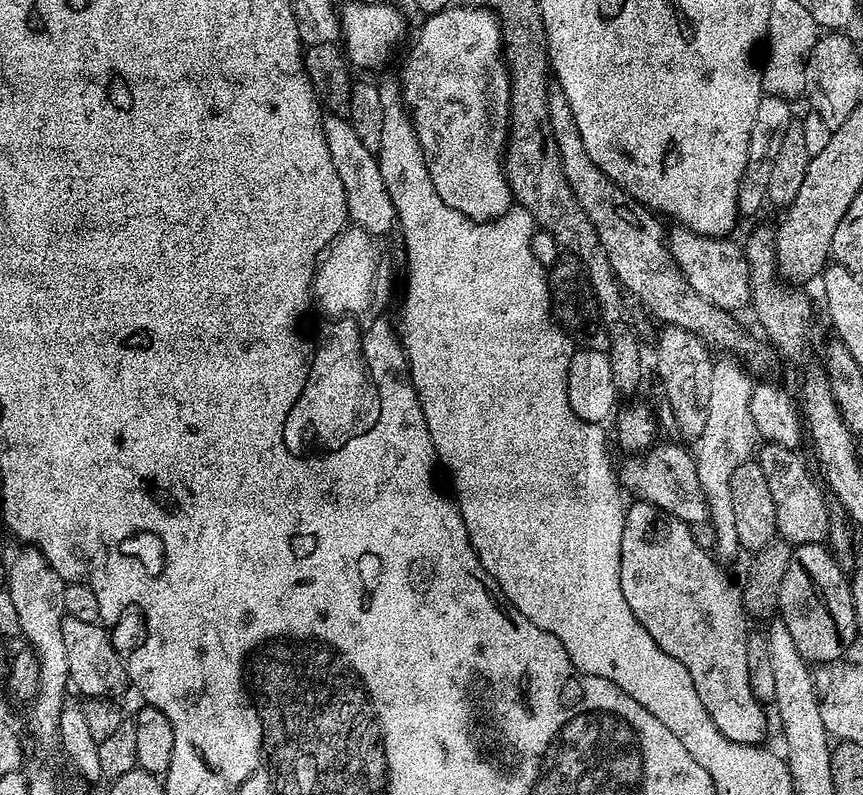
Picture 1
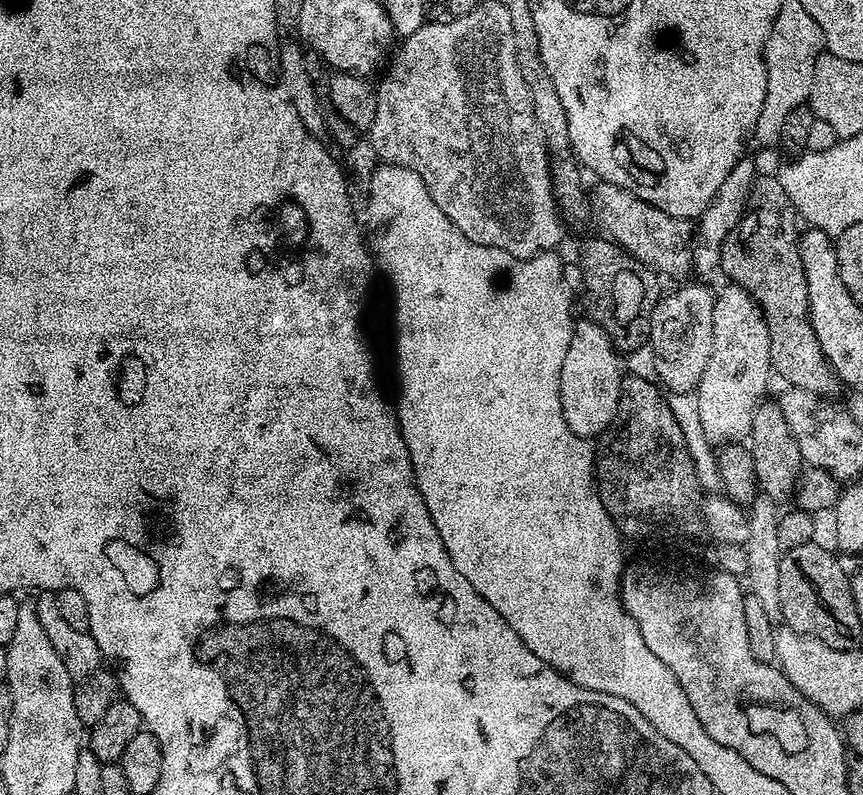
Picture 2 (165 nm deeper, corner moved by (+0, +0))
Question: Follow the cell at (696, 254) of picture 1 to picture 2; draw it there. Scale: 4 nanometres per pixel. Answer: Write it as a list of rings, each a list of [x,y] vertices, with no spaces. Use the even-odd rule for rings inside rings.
[[[596,182],[593,188],[591,185],[588,206],[591,219],[596,219],[597,226],[604,231],[601,233],[626,249],[638,262],[647,264],[657,273],[665,272],[668,276],[684,276],[693,271],[693,221],[674,218],[658,210],[658,206],[650,206],[650,202],[630,194],[630,190],[622,190],[622,186],[603,182]]]

